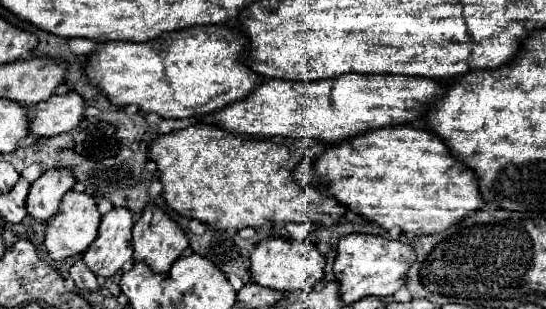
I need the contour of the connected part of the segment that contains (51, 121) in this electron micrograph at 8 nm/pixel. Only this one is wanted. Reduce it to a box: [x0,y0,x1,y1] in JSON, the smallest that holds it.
[29,93,85,137]

